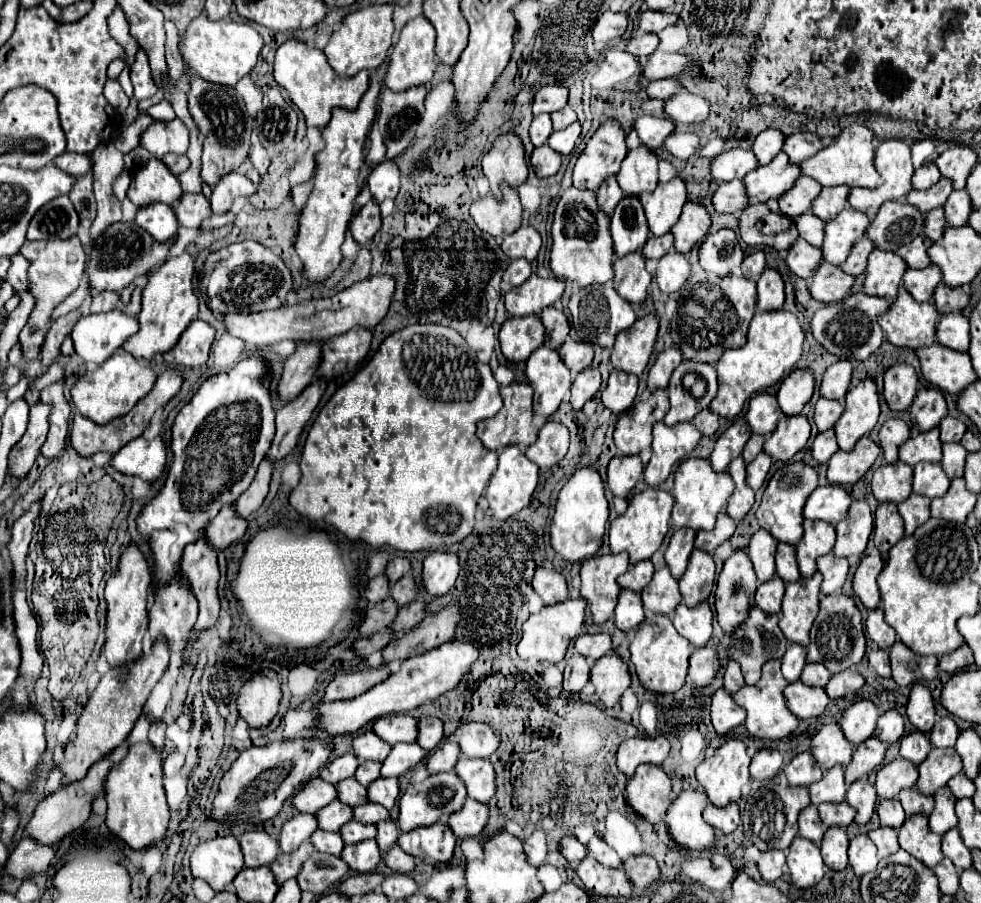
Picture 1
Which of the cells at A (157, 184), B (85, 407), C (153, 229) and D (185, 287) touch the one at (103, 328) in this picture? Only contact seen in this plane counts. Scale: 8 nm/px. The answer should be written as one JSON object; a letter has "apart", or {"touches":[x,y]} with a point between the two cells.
{"A":"apart","B":{"touches":[111,354]},"C":"apart","D":{"touches":[134,333]}}

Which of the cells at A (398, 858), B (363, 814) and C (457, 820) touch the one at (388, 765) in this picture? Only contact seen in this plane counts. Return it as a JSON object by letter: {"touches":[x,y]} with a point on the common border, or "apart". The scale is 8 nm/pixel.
{"A":"apart","B":"apart","C":"apart"}

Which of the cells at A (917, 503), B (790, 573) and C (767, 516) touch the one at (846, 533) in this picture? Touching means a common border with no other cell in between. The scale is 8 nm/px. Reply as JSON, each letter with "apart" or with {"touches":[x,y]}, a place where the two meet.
{"A":"apart","B":"apart","C":"apart"}

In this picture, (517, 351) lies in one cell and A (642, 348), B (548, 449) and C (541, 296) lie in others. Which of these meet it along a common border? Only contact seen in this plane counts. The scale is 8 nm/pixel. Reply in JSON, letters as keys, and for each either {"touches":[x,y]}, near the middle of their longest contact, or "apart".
{"A":"apart","B":"apart","C":{"touches":[525,314]}}

